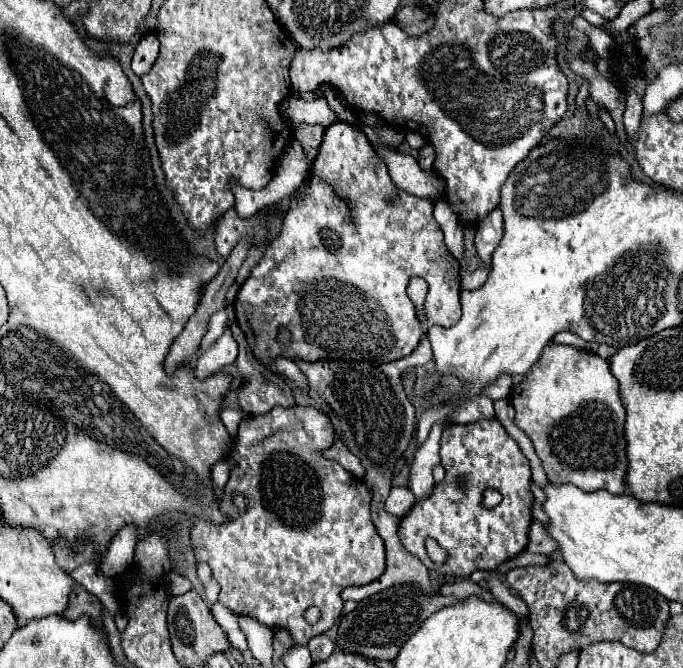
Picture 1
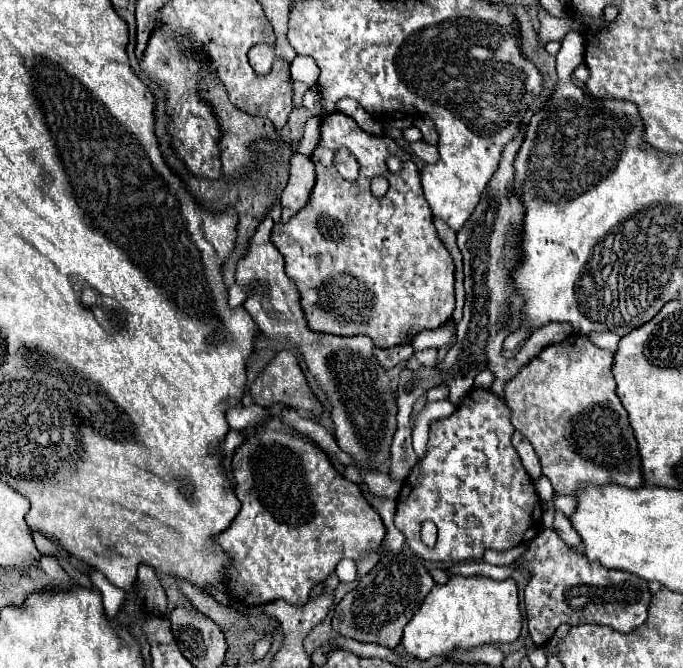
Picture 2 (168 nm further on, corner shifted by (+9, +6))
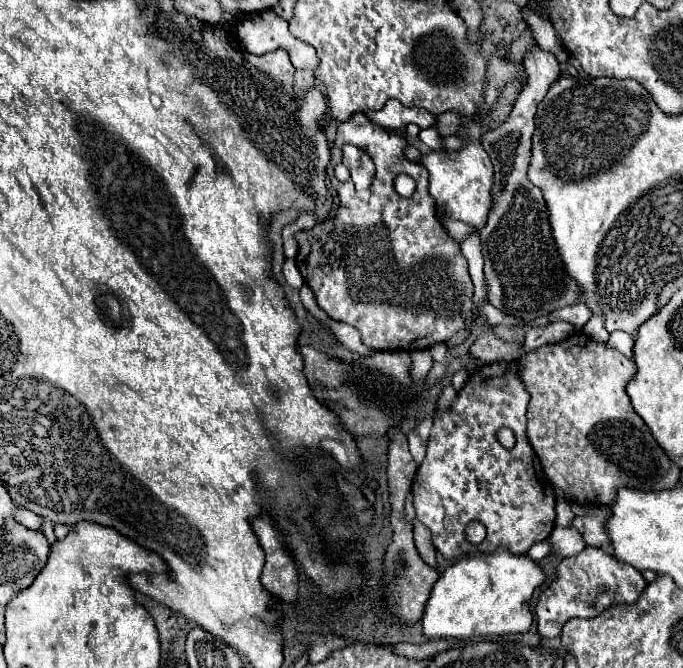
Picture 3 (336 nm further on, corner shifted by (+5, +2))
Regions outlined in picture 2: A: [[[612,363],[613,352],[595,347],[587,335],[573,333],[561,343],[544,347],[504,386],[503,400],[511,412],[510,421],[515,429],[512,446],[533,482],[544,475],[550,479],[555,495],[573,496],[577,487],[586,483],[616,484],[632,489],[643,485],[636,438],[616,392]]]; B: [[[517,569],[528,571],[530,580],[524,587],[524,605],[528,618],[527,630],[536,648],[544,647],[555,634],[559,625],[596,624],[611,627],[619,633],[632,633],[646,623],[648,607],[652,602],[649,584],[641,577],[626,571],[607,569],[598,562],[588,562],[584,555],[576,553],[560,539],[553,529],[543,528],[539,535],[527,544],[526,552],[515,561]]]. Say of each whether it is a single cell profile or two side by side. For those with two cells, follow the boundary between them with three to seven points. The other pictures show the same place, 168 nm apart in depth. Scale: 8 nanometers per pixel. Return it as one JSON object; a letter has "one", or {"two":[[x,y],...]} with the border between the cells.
{"A":{"two":[[515,430],[530,443],[540,463],[542,474]]},"B":"one"}

